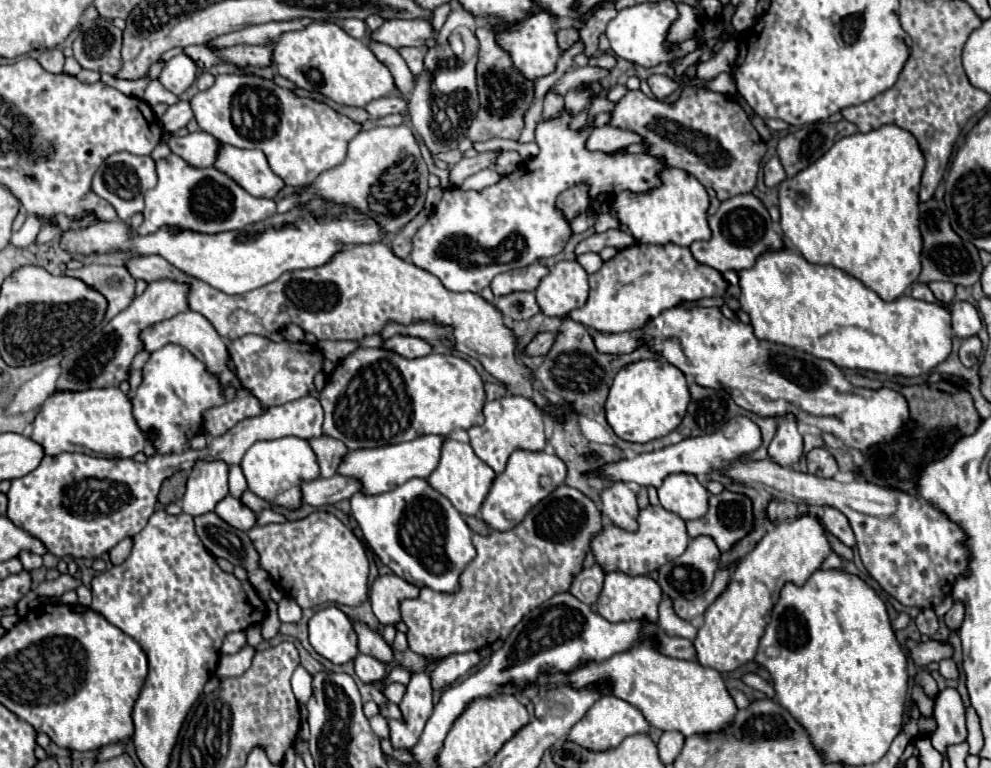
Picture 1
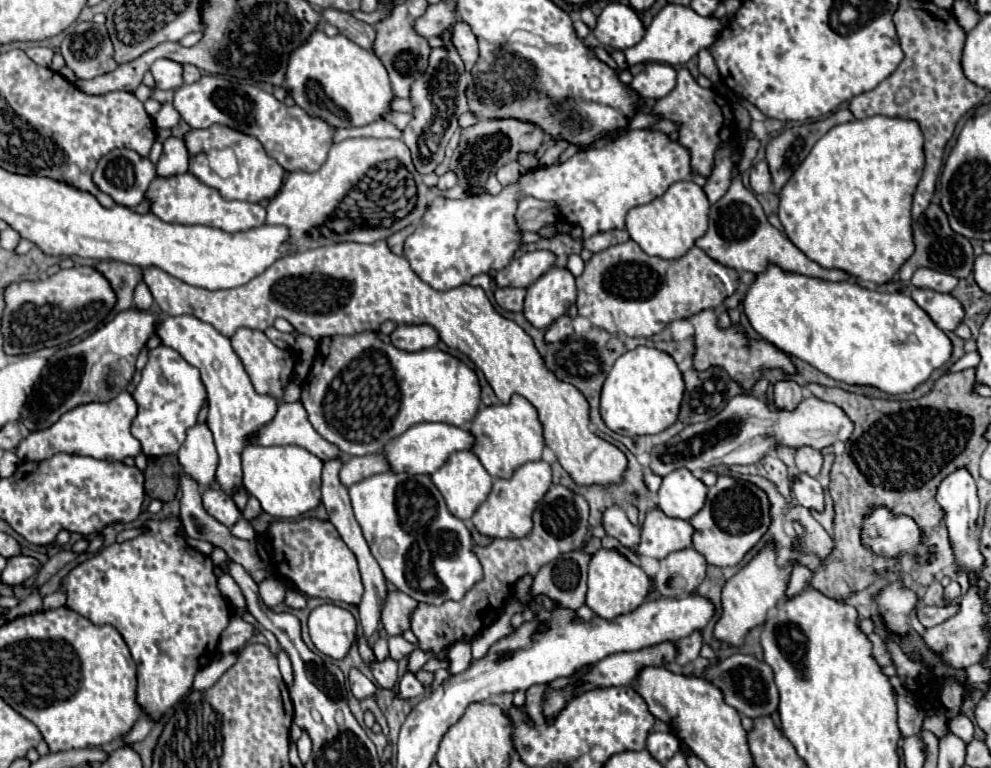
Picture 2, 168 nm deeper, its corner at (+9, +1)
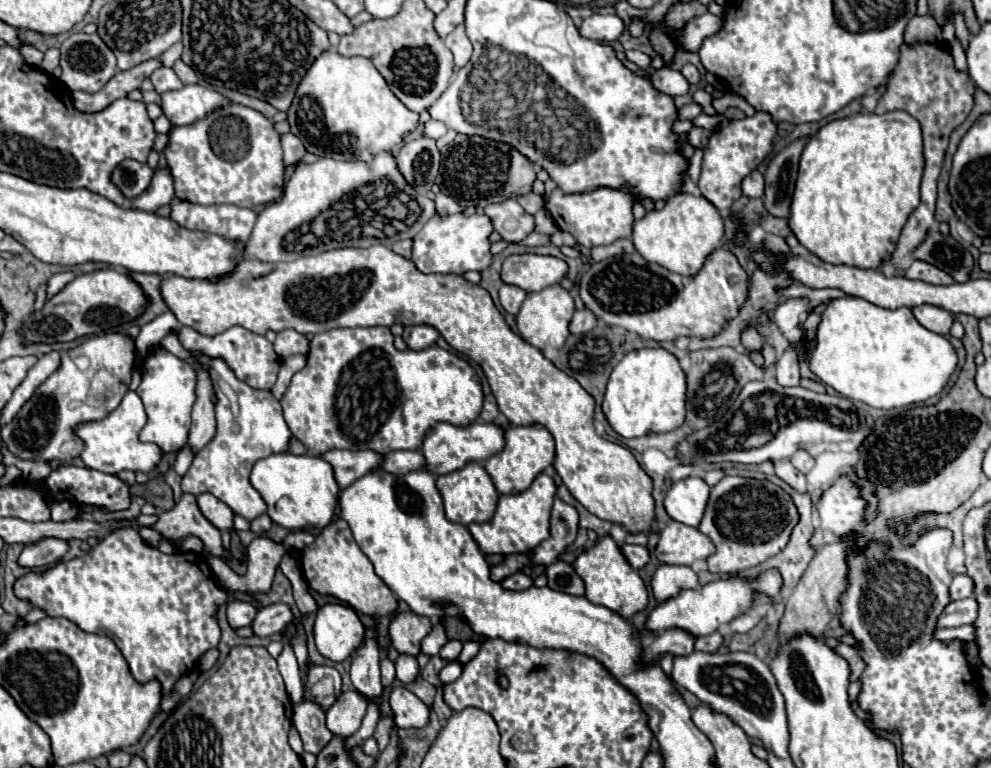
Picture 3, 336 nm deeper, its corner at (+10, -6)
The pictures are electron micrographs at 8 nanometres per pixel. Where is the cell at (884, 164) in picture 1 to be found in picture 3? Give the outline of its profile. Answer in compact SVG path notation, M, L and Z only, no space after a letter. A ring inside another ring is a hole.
M887 112L885 116L873 116L873 114L855 114L847 116L835 122L829 122L823 126L815 136L809 138L803 154L801 154L801 164L799 164L799 178L795 184L793 200L791 200L791 214L789 214L789 228L797 236L799 244L803 244L809 252L813 252L817 258L829 264L845 264L845 266L855 266L863 270L877 270L883 262L891 260L895 248L897 248L897 238L899 232L907 220L907 216L917 208L919 204L919 184L925 168L925 158L923 158L923 140L921 140L921 126L919 122L907 114L907 112Z

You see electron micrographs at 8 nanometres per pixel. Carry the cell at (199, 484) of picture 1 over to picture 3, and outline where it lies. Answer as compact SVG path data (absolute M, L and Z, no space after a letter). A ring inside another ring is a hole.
M197 370L197 402L193 406L193 426L189 430L187 446L193 450L193 454L199 454L213 438L217 432L217 422L215 422L215 412L213 412L213 386L207 376L207 372Z

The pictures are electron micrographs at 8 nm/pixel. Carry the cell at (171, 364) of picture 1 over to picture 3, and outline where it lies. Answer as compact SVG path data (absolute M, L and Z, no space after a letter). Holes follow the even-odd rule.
M157 348L153 350L143 364L143 380L137 388L139 398L143 400L147 412L147 424L139 434L141 442L153 442L163 452L179 452L185 446L185 436L191 428L191 408L197 400L197 372L191 364L173 356L171 352Z

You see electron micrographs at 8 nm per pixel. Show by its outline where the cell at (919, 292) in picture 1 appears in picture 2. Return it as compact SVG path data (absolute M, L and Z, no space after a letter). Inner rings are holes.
M912 289L912 299L920 309L928 313L928 317L942 329L942 331L954 331L958 323L964 317L964 309L958 299L952 295L944 295L932 289Z

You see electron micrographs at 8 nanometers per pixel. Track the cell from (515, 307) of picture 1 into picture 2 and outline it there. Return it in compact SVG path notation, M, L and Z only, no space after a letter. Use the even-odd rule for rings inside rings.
M500 287L500 289L496 289L496 303L506 311L522 311L524 295L526 295L524 289Z

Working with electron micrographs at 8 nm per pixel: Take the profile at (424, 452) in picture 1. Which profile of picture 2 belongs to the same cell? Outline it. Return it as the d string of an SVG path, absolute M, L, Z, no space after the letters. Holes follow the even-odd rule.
M418 423L410 427L406 433L402 433L398 439L390 441L384 453L388 457L392 471L396 473L404 471L404 473L414 473L414 475L416 473L430 475L438 471L454 451L464 451L464 449L470 451L472 447L474 447L474 435L466 429L460 429L448 423Z

